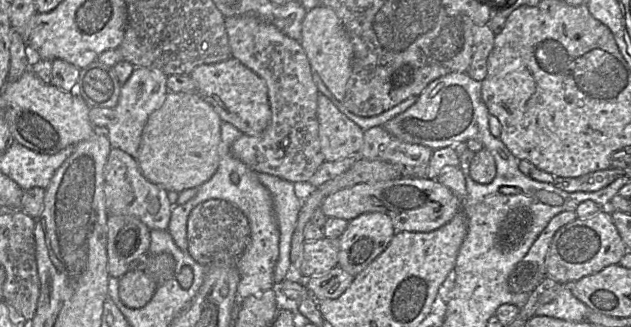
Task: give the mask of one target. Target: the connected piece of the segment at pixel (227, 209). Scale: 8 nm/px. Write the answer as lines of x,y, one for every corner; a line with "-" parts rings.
207,200
196,206
187,220
189,255
202,266
236,266
238,258
250,243
251,230
246,216
234,205
223,200

